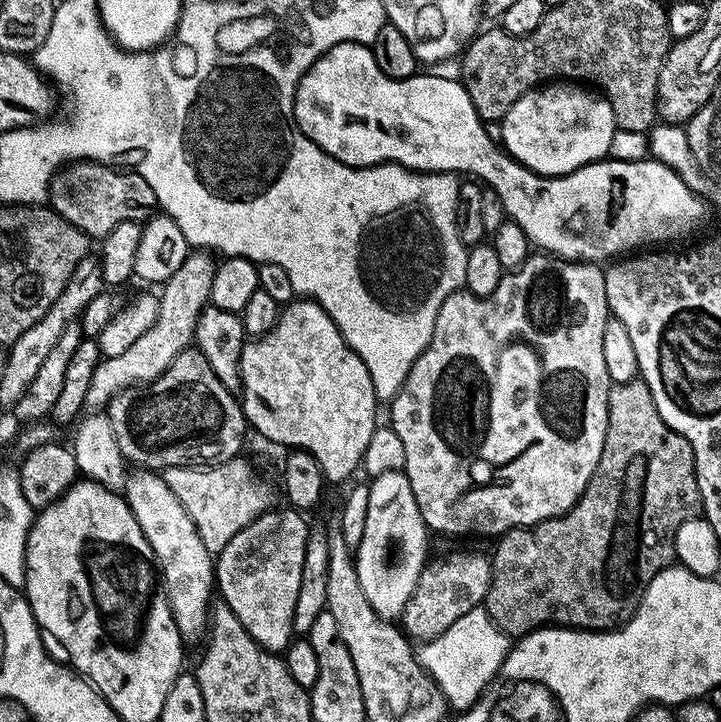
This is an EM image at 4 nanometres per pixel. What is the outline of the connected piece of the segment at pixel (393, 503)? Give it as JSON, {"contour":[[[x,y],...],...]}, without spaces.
{"contour":[[[407,471],[375,477],[370,484],[366,530],[354,559],[362,594],[366,594],[366,602],[370,602],[381,619],[396,622],[403,617],[407,603],[430,564],[428,536],[430,529],[414,498]]]}

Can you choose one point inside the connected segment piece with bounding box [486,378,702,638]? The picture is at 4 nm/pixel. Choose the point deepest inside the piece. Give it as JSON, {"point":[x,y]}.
{"point":[585,570]}

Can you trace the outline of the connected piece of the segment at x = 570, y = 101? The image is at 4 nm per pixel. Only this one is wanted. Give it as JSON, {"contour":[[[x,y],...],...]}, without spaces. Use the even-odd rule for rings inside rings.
{"contour":[[[544,86],[529,92],[505,114],[502,127],[508,155],[531,172],[549,178],[569,176],[587,164],[609,159],[618,129],[610,101],[580,86]]]}

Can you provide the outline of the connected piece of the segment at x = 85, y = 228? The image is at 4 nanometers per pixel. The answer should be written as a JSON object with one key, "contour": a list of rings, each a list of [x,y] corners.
{"contour":[[[76,162],[67,170],[61,171],[52,182],[50,204],[66,223],[73,224],[89,238],[109,236],[115,228],[129,222],[151,221],[152,211],[157,211],[158,208],[156,191],[152,189],[150,182],[146,182],[146,178],[142,178],[135,171],[115,172],[112,166],[105,166],[100,162]]]}

